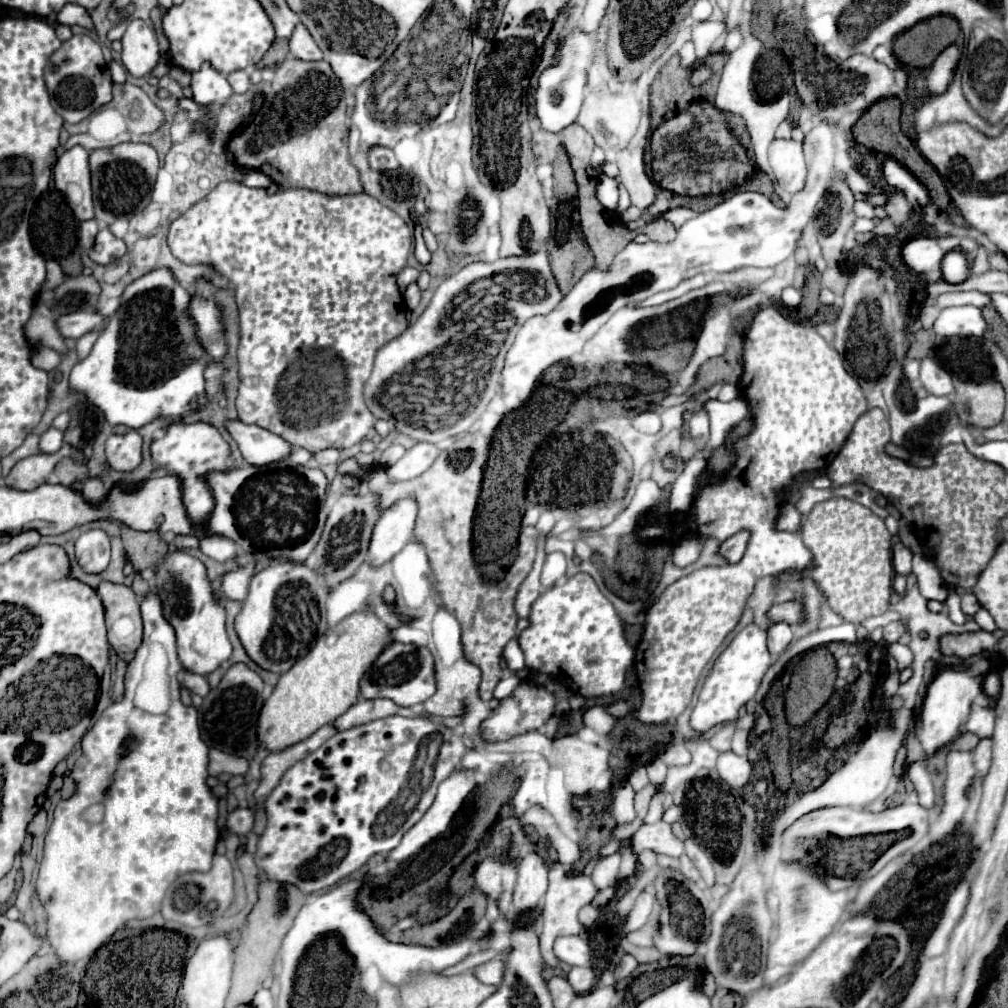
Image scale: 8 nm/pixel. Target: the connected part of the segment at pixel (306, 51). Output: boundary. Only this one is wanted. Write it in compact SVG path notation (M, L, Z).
M299 23L289 39L289 49L295 57L305 59L305 61L319 61L323 59L321 49L317 47L315 39L311 37L311 33L307 31L307 27L303 27L303 23Z

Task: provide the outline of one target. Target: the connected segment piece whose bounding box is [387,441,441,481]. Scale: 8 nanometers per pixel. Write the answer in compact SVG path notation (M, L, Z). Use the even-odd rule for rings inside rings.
M427 441L415 443L395 465L389 467L387 473L395 481L413 479L423 471L427 471L427 467L431 467L431 463L437 459L439 453L441 449L435 443L427 443Z

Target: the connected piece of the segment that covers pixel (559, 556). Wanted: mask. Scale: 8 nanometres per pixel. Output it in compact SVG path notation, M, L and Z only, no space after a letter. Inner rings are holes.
M549 553L545 563L543 563L543 571L541 571L541 585L549 589L563 577L565 577L565 557L563 557L563 553Z

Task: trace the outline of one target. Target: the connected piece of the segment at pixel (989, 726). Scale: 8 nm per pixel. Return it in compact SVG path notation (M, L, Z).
M971 705L971 715L965 721L965 731L975 733L977 737L991 737L995 723L995 711L991 707L979 707Z

